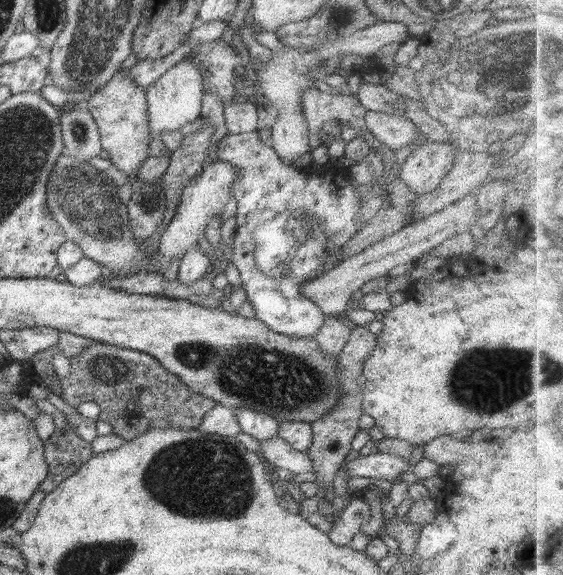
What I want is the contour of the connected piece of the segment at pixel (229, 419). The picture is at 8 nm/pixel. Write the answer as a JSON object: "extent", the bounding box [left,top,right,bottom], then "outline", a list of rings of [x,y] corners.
{"extent":[196,402,241,437],"outline":[[[219,402],[203,416],[199,427],[196,429],[225,437],[236,437],[241,432],[234,409]]]}

